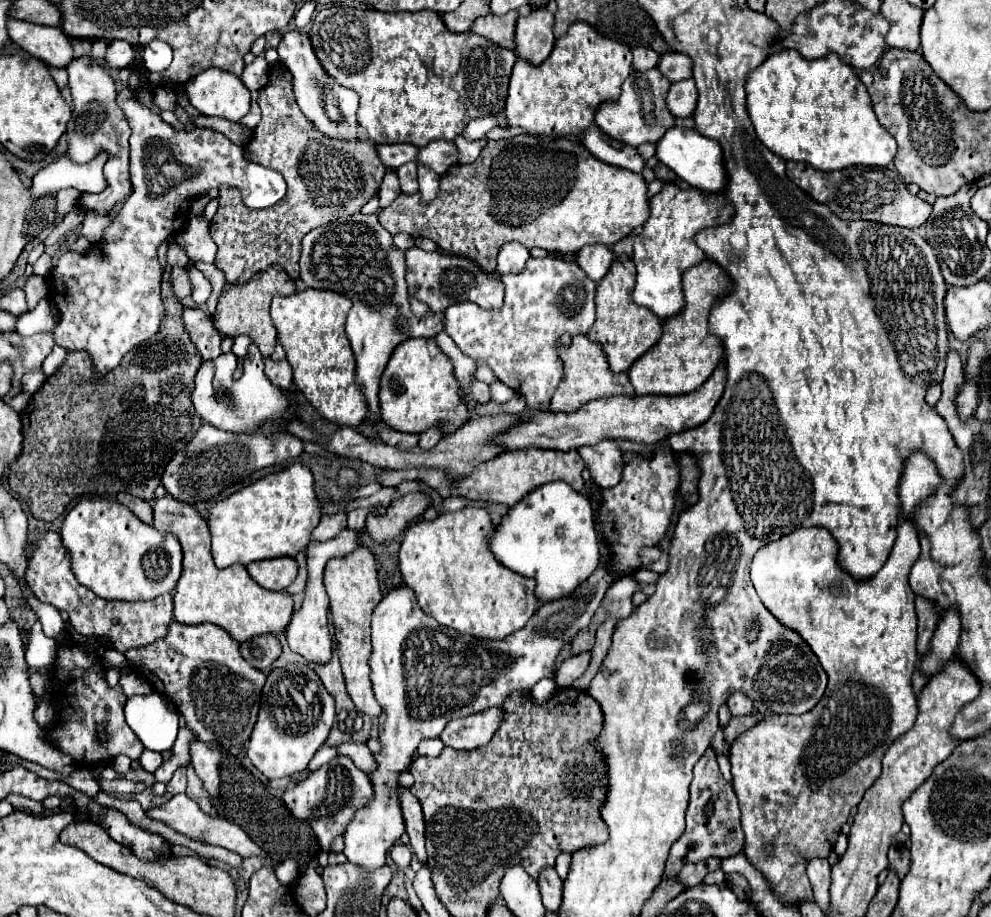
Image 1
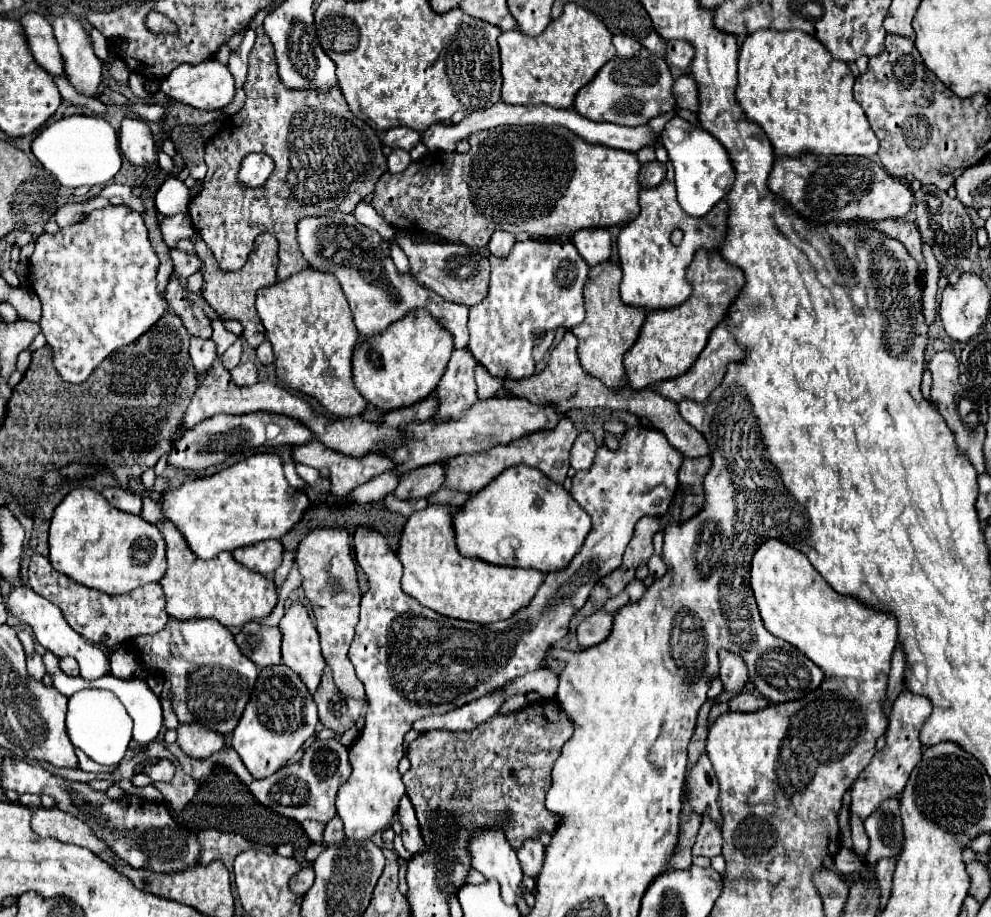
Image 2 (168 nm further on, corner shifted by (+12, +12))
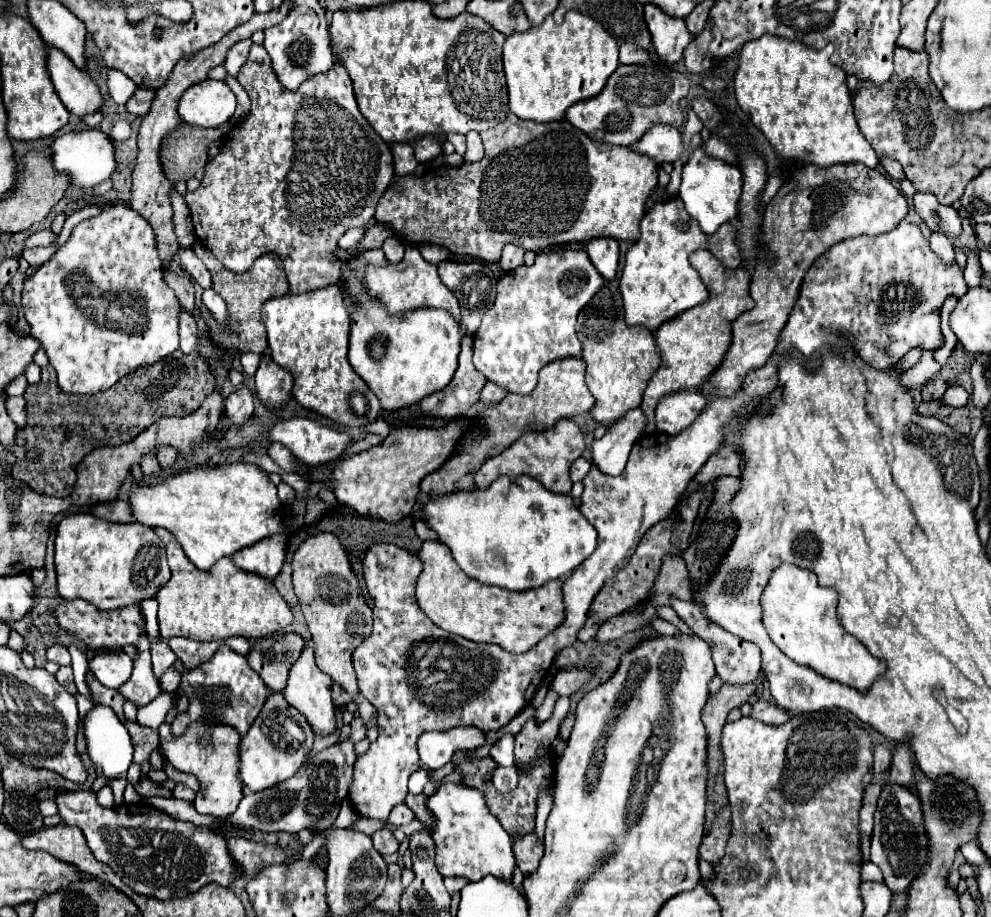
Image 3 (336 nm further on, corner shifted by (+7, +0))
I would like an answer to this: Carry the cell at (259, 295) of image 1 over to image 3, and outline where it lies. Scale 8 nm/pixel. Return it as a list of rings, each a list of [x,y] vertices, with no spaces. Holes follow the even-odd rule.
[[[196,242],[192,246],[192,250],[206,264],[206,268],[210,270],[210,274],[212,274],[212,288],[222,296],[222,300],[228,306],[228,324],[224,328],[210,316],[210,312],[204,305],[200,308],[201,318],[206,322],[212,340],[217,344],[226,346],[226,348],[232,346],[232,350],[236,350],[238,354],[242,354],[242,352],[264,354],[268,350],[268,344],[266,344],[266,330],[264,330],[264,324],[260,320],[260,308],[262,308],[262,304],[266,300],[288,294],[288,282],[286,282],[286,272],[284,272],[282,258],[278,254],[274,254],[274,252],[264,254],[264,256],[260,256],[254,262],[254,266],[248,272],[236,274],[236,272],[228,272],[212,256],[212,252],[204,244]]]

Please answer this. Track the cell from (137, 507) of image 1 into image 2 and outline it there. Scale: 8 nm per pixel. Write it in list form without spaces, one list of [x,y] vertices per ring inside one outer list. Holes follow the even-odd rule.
[[[105,488],[101,492],[107,502],[123,512],[131,512],[131,514],[141,514],[141,496],[137,494],[131,494],[127,490],[121,490],[121,488]]]

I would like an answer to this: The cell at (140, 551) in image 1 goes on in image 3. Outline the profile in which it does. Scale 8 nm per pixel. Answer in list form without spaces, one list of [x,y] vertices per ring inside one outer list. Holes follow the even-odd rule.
[[[76,512],[62,518],[56,528],[56,574],[58,594],[64,600],[84,598],[100,610],[116,610],[154,598],[170,580],[166,546],[154,528],[130,522],[106,522],[90,512]]]

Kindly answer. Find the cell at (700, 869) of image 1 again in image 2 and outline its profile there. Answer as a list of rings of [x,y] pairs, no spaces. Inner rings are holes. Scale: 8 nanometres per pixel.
[[[703,818],[703,824],[701,824],[699,834],[697,834],[697,842],[693,846],[693,856],[707,856],[707,858],[719,856],[721,844],[723,844],[721,828],[715,826],[715,820]]]

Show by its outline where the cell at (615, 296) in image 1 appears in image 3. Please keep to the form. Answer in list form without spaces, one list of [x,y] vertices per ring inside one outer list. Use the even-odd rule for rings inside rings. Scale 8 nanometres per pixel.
[[[606,286],[596,292],[588,306],[578,314],[576,328],[582,342],[582,358],[586,362],[586,384],[596,398],[592,416],[600,424],[612,424],[624,416],[624,412],[638,408],[652,372],[660,364],[654,336],[648,328],[628,326],[624,322],[624,310],[620,298]]]

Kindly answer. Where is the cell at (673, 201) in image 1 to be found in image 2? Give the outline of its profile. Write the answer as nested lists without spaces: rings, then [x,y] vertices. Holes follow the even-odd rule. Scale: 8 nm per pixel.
[[[663,180],[655,188],[641,190],[641,214],[623,226],[617,246],[619,246],[619,266],[623,270],[621,280],[621,300],[627,306],[645,308],[645,310],[659,310],[671,308],[685,302],[693,288],[687,280],[687,268],[699,248],[717,248],[723,244],[727,236],[727,202],[721,200],[707,216],[691,218],[683,212],[677,202],[675,184]],[[673,230],[683,232],[683,242],[679,246],[671,244]]]

